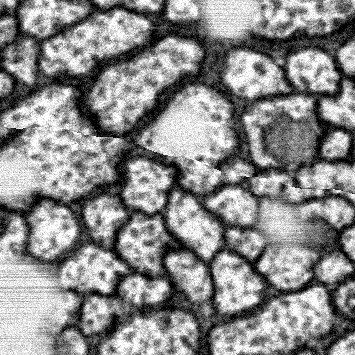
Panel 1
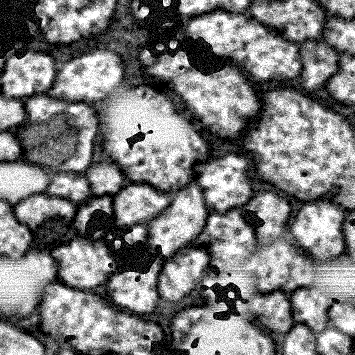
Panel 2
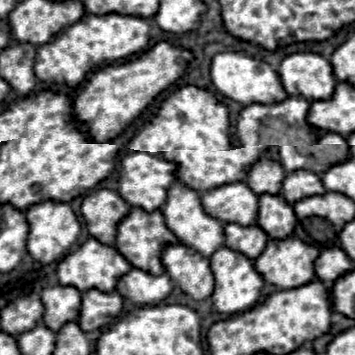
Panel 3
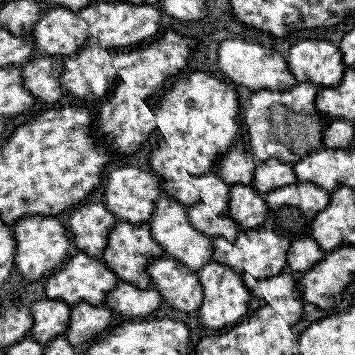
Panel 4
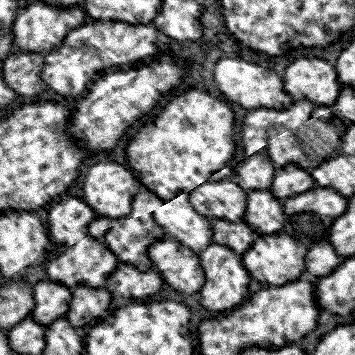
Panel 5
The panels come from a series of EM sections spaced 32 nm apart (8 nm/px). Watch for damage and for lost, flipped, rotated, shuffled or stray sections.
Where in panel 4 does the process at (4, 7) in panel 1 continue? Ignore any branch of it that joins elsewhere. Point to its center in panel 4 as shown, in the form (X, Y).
(20, 16)

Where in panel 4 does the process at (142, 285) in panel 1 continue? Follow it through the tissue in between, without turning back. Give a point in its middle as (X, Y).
(127, 300)

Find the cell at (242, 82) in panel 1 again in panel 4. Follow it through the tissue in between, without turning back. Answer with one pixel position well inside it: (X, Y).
(257, 68)

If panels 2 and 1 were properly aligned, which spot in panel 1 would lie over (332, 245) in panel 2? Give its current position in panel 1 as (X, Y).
(37, 248)

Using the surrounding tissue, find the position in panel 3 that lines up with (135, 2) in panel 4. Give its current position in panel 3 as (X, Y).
(125, 16)

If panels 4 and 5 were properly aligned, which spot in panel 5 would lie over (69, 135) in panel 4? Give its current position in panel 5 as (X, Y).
(50, 129)

